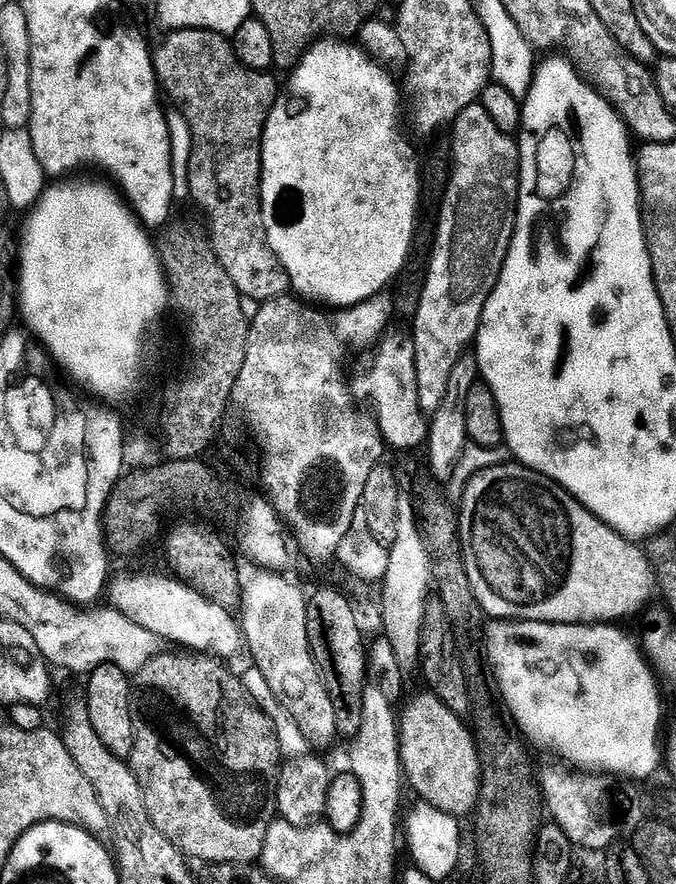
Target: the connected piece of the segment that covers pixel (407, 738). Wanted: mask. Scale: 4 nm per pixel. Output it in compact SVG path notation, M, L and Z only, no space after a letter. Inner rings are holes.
M424 690L421 696L416 696L399 713L400 760L403 768L403 779L407 787L413 788L421 796L425 805L445 813L455 813L455 808L468 807L475 809L480 797L481 782L481 752L477 748L475 735L466 736L464 731L469 725L463 720L461 713L450 710L431 690Z

